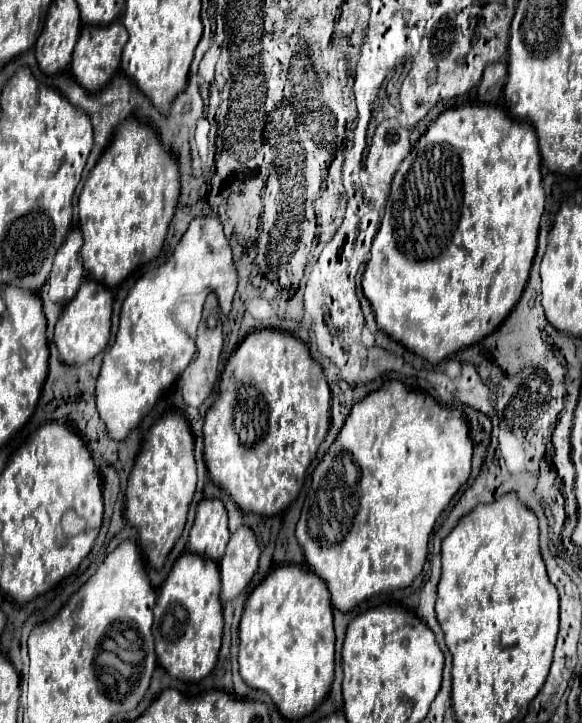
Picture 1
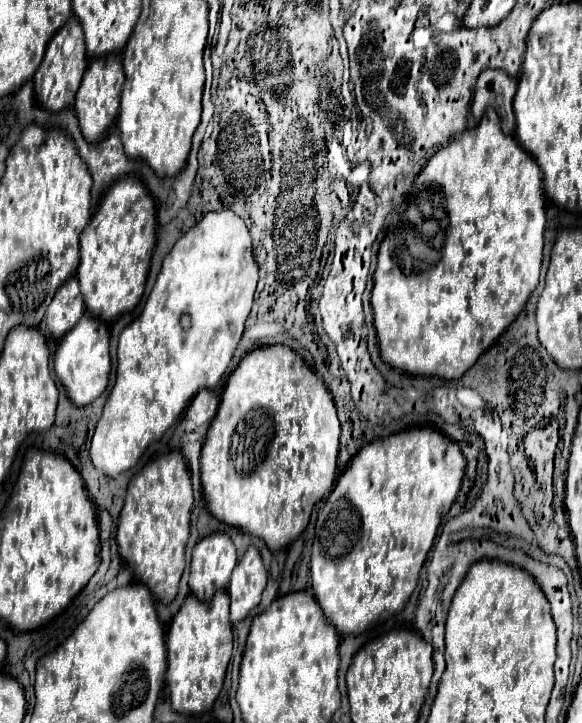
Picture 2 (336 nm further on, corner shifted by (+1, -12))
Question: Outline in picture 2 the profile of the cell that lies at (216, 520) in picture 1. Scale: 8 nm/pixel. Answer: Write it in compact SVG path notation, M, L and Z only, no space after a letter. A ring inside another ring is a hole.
M209 534L193 550L189 588L199 600L211 600L217 590L225 590L235 568L237 556L227 534Z

